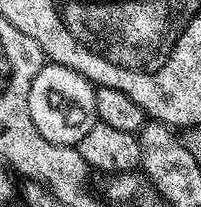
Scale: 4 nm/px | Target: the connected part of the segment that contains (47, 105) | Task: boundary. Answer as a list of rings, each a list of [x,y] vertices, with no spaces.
[[[45,64],[36,72],[28,93],[27,111],[36,131],[46,143],[77,147],[80,140],[100,120],[98,97],[93,82],[72,68]]]

